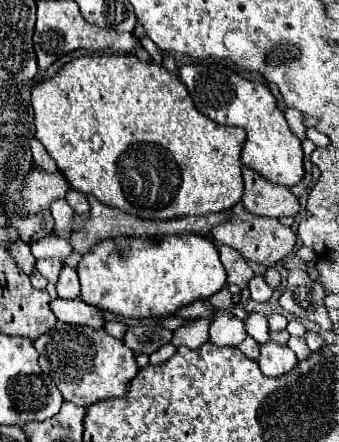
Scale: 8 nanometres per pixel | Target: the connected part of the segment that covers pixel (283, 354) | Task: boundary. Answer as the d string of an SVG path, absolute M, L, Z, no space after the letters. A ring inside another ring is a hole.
M269 341L269 345L261 345L261 357L257 363L267 377L281 377L293 371L299 361L289 347L281 347L275 341Z

